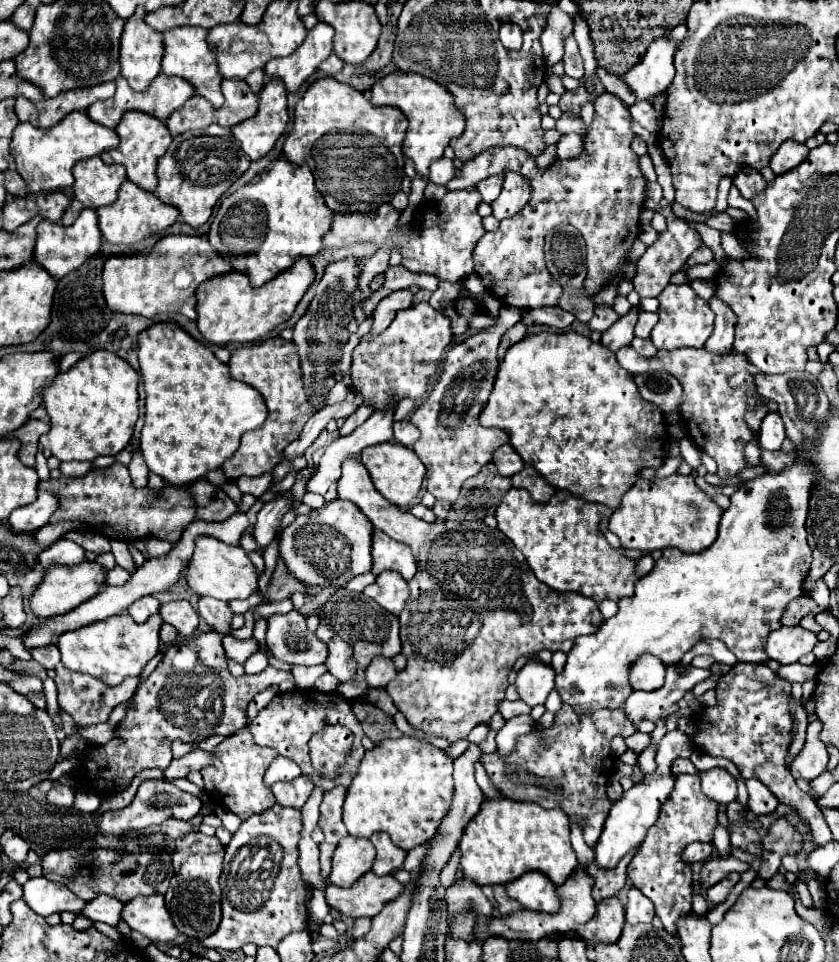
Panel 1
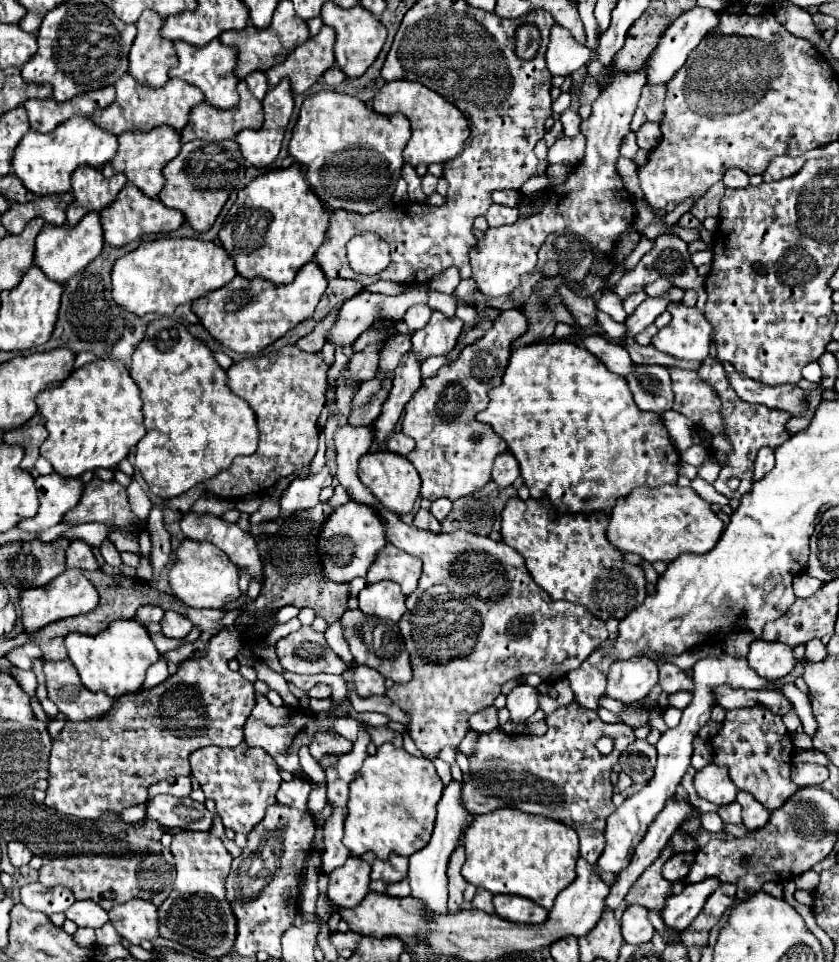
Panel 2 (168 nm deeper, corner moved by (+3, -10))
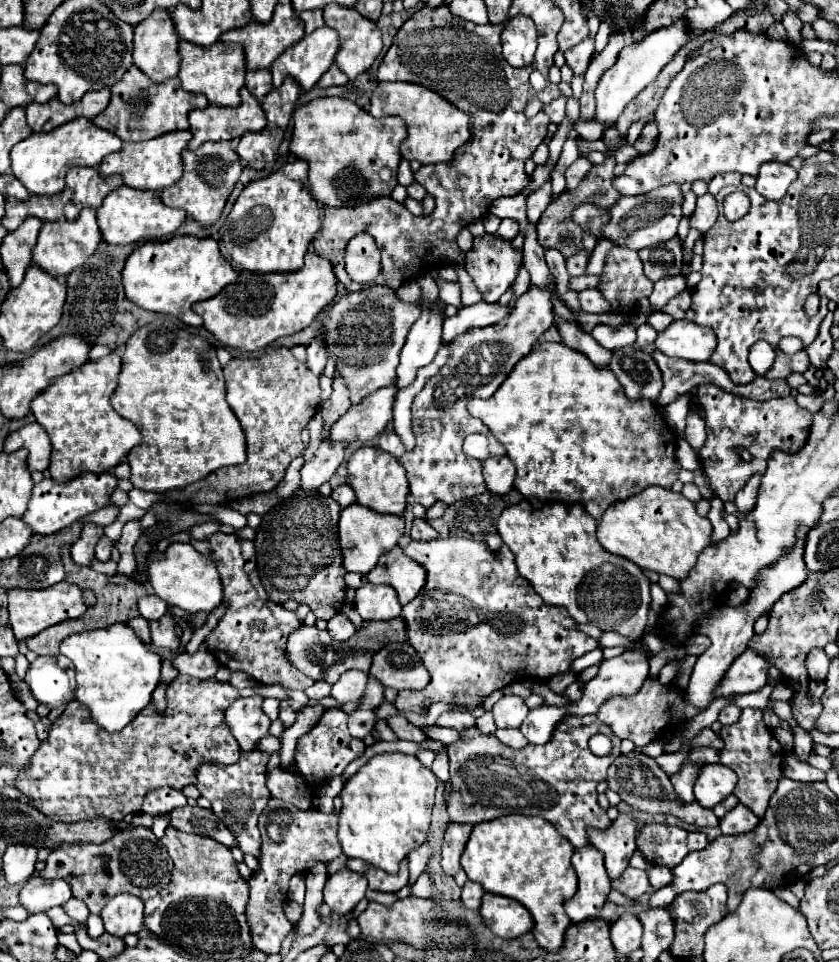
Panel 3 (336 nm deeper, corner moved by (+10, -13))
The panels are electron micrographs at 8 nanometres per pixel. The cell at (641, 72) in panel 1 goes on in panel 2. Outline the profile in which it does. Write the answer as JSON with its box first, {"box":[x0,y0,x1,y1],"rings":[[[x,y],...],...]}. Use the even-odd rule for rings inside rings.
{"box":[647,6,719,84],"rings":[[[695,6],[691,10],[687,10],[685,14],[681,14],[665,32],[665,36],[661,36],[661,42],[657,46],[657,50],[653,52],[653,56],[647,60],[647,84],[667,84],[677,70],[685,64],[687,56],[697,48],[697,44],[715,28],[719,26],[719,12],[709,10],[709,8],[701,8]]]}

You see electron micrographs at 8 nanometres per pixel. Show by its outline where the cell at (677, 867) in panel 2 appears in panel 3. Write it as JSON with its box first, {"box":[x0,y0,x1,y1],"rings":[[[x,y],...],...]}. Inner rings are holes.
{"box":[648,865,672,889],"rings":[[[654,865],[648,871],[648,879],[650,879],[650,885],[654,889],[662,889],[668,883],[672,883],[672,869],[666,865]]]}

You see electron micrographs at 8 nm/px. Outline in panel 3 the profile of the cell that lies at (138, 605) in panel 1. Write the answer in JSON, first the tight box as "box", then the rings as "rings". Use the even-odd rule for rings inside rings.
{"box":[138,595,168,621],"rings":[[[146,595],[138,601],[138,611],[144,619],[150,621],[150,619],[160,619],[168,611],[168,605],[156,595]]]}

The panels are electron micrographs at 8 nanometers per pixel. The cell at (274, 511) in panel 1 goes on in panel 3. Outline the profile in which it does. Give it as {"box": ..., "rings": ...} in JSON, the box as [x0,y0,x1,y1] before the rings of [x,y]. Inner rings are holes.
{"box":[300,441,346,491],"rings":[[[324,441],[320,445],[320,449],[316,451],[316,455],[304,463],[302,471],[300,471],[300,491],[314,491],[318,489],[322,483],[326,483],[334,471],[338,469],[338,465],[344,461],[344,449],[346,443],[328,443]]]}

